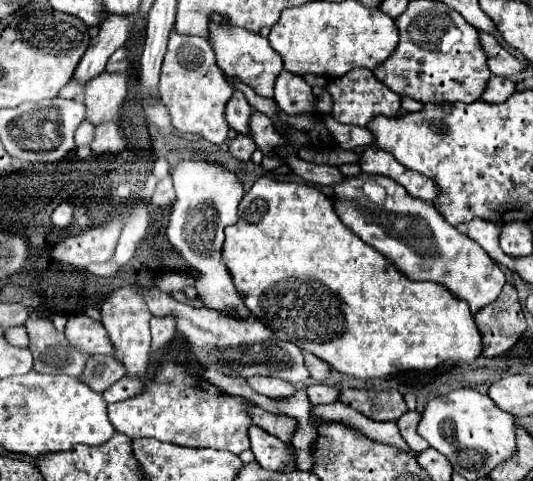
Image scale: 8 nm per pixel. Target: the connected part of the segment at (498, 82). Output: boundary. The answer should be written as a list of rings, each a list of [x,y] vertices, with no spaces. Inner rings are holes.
[[[492,75],[490,81],[488,81],[488,85],[486,85],[486,91],[484,91],[484,97],[482,99],[488,101],[488,103],[502,103],[514,91],[516,91],[514,81],[504,79],[504,77],[498,77],[498,75]]]

